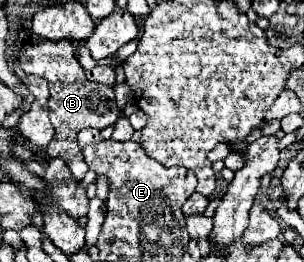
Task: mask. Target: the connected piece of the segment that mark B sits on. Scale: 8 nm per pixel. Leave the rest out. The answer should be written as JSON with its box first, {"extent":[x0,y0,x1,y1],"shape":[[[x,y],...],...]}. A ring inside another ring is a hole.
{"extent":[19,41,119,179],"shape":[[[43,41],[39,45],[27,47],[23,55],[19,57],[19,65],[25,73],[43,77],[49,83],[51,97],[49,97],[49,111],[51,111],[51,123],[55,127],[55,137],[47,145],[49,157],[61,157],[69,169],[73,171],[75,179],[83,179],[89,171],[81,147],[77,143],[77,133],[85,127],[111,127],[119,119],[119,107],[115,105],[113,87],[97,85],[87,81],[83,67],[79,65],[71,41]]]}

